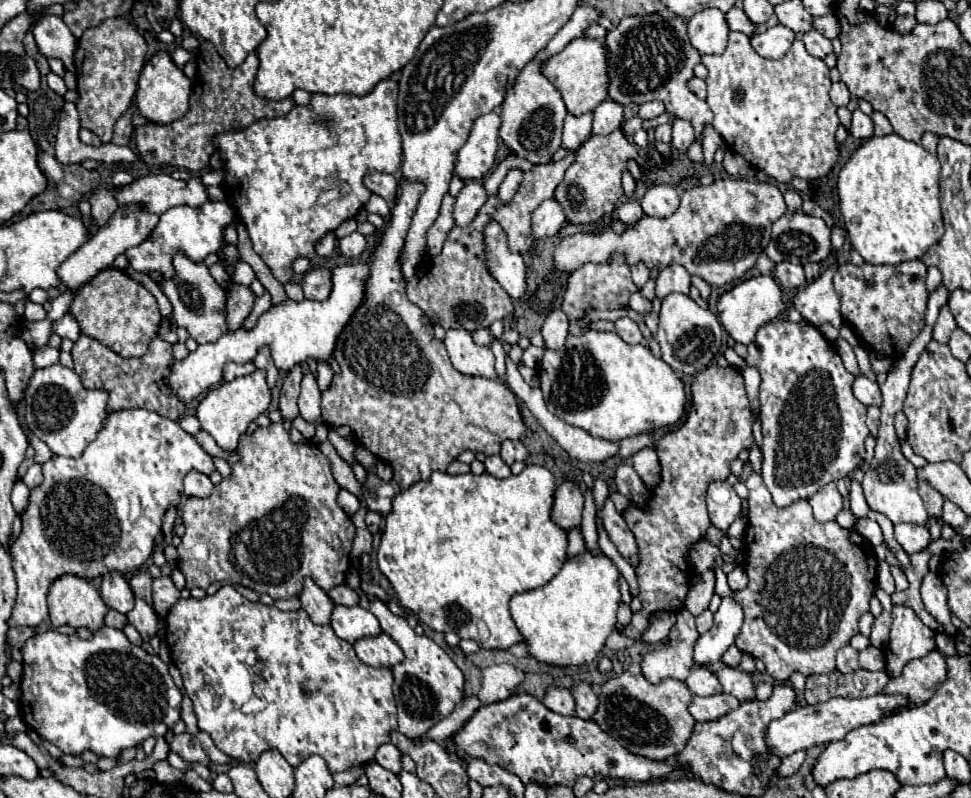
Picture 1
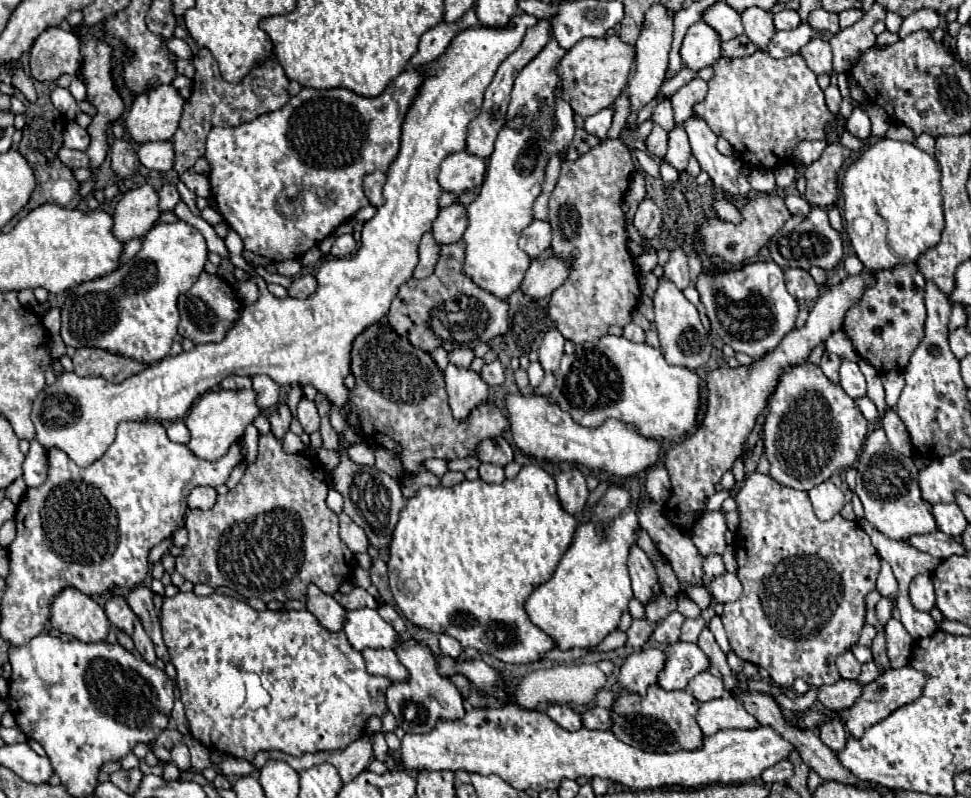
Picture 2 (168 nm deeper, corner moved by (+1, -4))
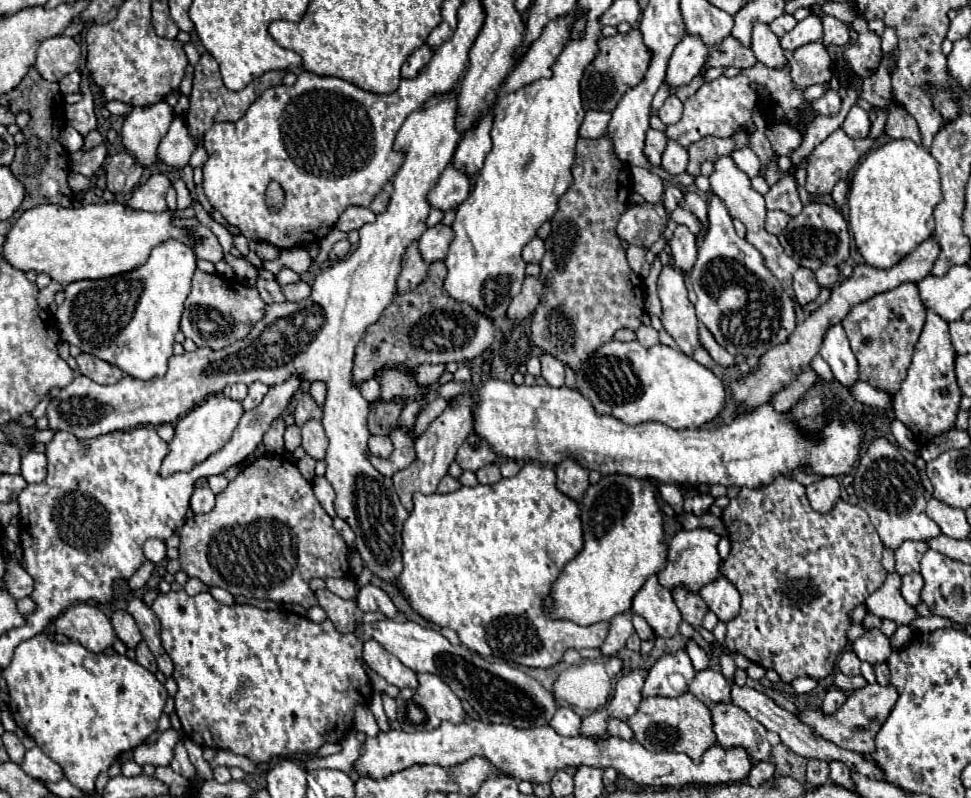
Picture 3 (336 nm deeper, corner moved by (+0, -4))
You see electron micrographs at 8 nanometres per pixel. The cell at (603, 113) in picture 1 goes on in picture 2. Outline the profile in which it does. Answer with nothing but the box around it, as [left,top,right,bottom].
[584,108,614,138]

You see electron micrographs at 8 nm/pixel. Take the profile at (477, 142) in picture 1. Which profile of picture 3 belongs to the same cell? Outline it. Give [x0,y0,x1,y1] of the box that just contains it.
[427,164,469,212]

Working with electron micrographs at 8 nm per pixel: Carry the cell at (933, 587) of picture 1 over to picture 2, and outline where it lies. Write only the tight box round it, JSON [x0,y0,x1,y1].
[910,574,936,612]

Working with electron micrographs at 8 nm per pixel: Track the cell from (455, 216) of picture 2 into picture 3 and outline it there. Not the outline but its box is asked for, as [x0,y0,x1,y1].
[419,224,453,264]

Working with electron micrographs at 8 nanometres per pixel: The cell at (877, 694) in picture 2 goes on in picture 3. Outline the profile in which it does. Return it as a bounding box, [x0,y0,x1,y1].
[797,684,899,754]

